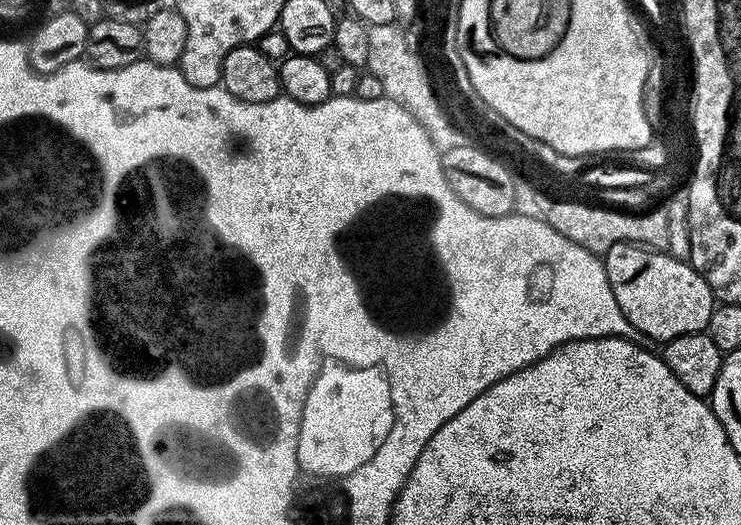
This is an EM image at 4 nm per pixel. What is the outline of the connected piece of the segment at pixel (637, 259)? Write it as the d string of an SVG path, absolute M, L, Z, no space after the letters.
M626 242L610 246L610 250L602 253L602 259L610 290L614 290L614 299L617 300L622 314L628 316L629 325L633 329L636 327L642 335L649 336L652 340L660 340L659 342L667 342L682 334L694 334L707 329L714 309L712 287L688 260L679 260L667 250L649 250L641 245Z

